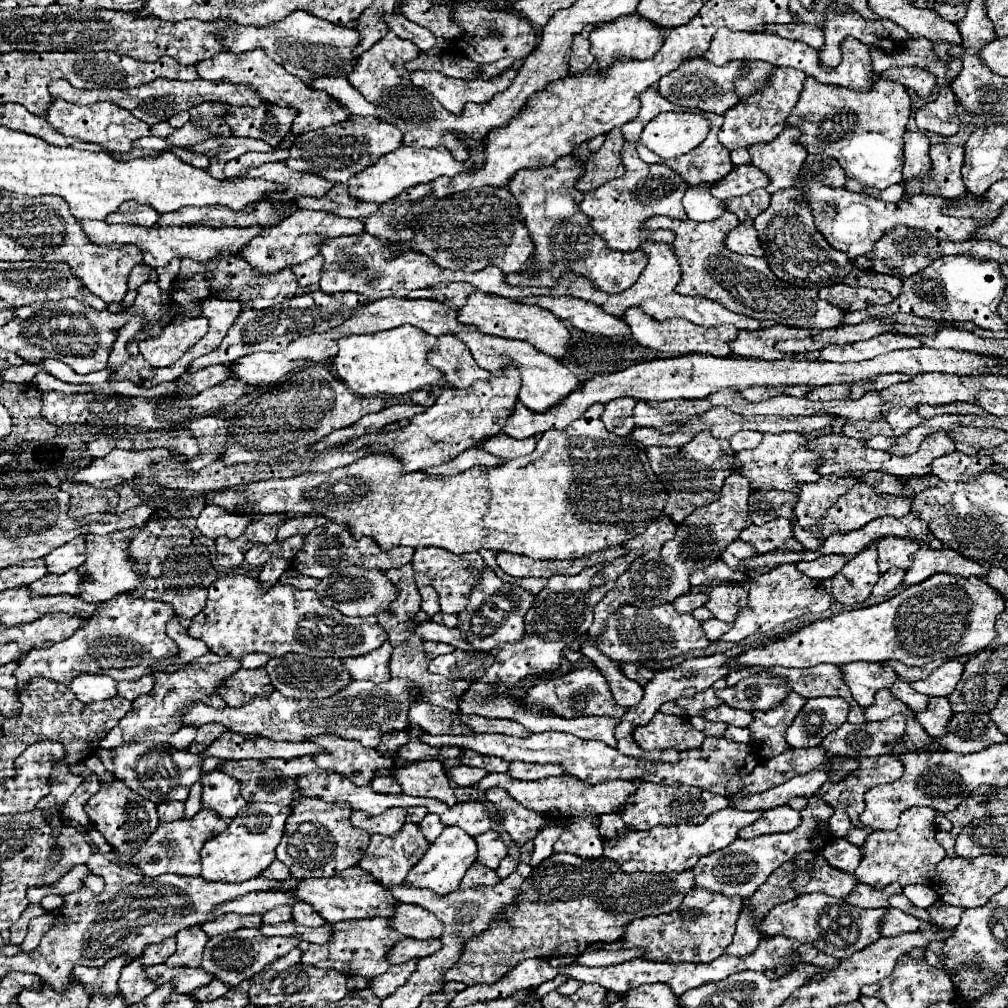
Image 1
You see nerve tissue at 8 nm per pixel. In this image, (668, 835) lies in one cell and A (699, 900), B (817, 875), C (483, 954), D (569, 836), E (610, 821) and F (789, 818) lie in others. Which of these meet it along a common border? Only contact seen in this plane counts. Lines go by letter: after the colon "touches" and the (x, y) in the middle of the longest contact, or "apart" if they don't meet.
A: apart
B: apart
C: touches (642, 871)
D: touches (603, 847)
E: touches (616, 838)
F: touches (750, 824)

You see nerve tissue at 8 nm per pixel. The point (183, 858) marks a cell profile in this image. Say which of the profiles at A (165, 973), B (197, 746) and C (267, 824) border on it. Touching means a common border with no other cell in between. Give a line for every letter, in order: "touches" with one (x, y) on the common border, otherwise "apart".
A: apart
B: apart
C: touches (204, 843)

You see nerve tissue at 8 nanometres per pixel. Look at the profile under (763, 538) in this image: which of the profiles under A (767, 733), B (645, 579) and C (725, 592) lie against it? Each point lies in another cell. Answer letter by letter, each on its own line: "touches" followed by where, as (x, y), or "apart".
A: apart
B: touches (744, 528)
C: apart

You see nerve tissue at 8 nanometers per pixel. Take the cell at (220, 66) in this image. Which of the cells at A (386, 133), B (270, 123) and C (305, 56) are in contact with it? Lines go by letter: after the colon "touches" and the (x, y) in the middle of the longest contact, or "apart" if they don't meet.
A: touches (324, 126)
B: touches (286, 105)
C: touches (270, 58)

